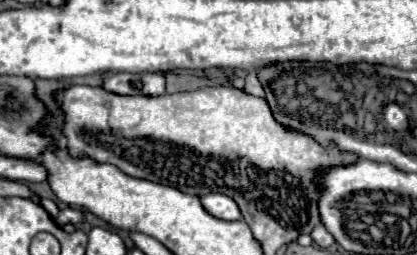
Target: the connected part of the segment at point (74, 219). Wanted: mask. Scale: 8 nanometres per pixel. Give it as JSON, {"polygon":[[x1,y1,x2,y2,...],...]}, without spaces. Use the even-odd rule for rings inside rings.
{"polygon":[[63,208,63,210,59,210,55,224,63,228,65,224,79,224,81,220,83,220,83,212,79,212,77,208]]}

